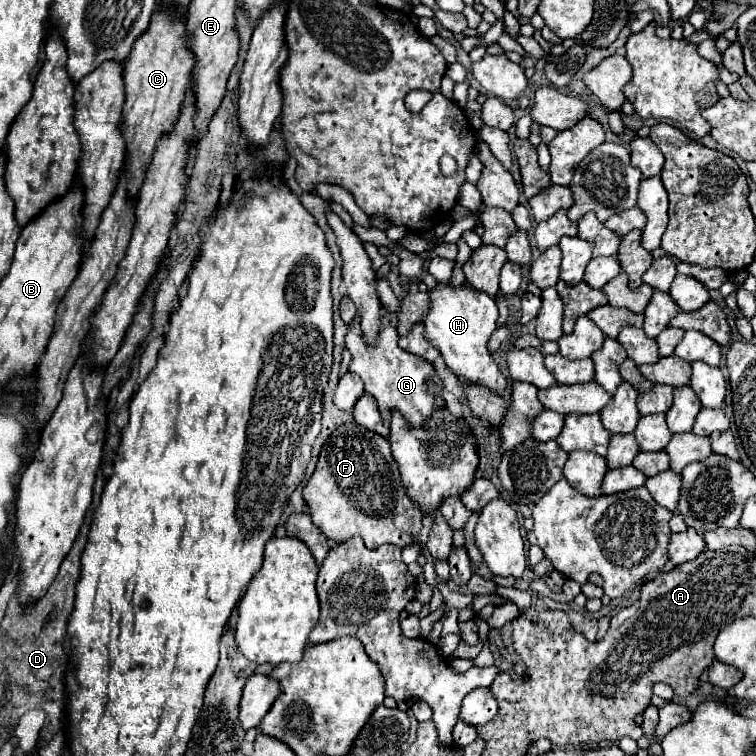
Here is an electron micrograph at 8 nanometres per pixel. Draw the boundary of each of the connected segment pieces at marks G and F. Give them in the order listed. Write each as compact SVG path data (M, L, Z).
M381 305L381 323L379 323L377 341L375 341L375 345L367 345L367 341L363 339L363 331L361 331L361 317L359 317L359 313L355 315L355 319L349 323L349 329L345 335L345 347L353 357L349 363L349 371L355 371L361 377L365 391L375 397L379 411L385 417L389 417L391 411L397 409L403 413L403 417L413 427L421 427L431 417L433 409L445 405L445 401L441 397L443 383L437 377L431 363L427 363L423 357L403 351L397 345L399 335L395 331L393 317L397 317L397 315L393 315L391 311L387 311Z
M355 421L339 425L327 437L315 473L303 489L303 499L311 509L313 525L333 543L343 543L359 535L369 549L375 549L385 543L405 547L419 539L421 511L401 485L389 441Z

